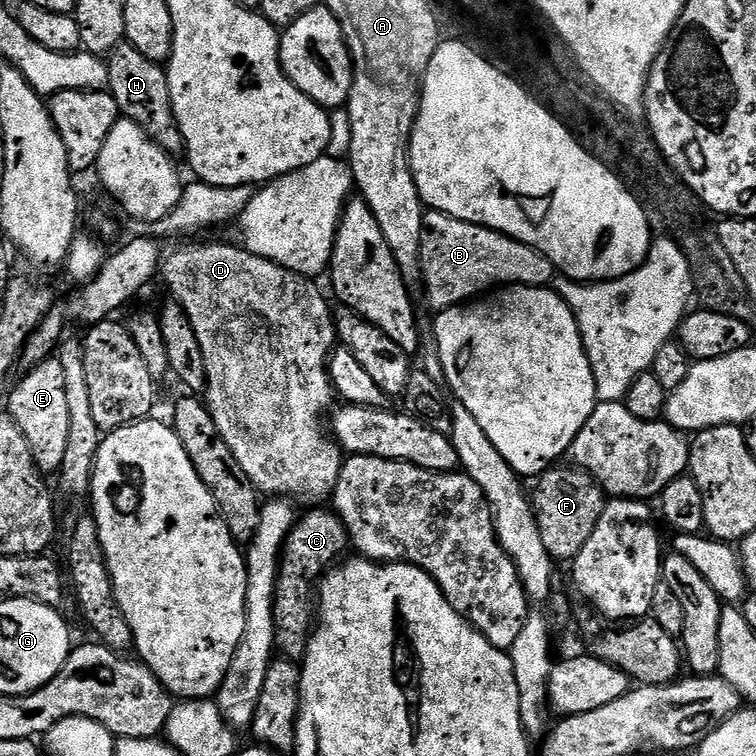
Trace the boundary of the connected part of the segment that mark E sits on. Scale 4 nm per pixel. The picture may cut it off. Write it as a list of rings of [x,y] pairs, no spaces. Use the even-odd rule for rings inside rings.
[[[49,358],[34,368],[27,369],[25,376],[15,381],[6,400],[7,411],[18,422],[30,442],[36,465],[45,474],[59,473],[66,459],[66,446],[70,443],[70,409],[66,402],[66,370],[62,370],[59,358]]]

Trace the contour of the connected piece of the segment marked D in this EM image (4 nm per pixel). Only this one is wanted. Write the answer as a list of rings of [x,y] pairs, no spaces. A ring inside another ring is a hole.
[[[192,244],[189,248],[180,248],[177,252],[170,253],[169,256],[167,253],[162,260],[162,280],[163,276],[165,282],[168,283],[169,290],[172,291],[171,295],[179,301],[185,314],[189,316],[190,325],[198,338],[198,345],[201,346],[208,379],[206,403],[214,418],[214,426],[218,426],[218,434],[222,434],[222,438],[226,438],[226,446],[230,446],[230,450],[234,450],[234,458],[238,458],[238,466],[242,466],[242,470],[246,470],[256,491],[268,498],[305,496],[308,500],[316,500],[312,502],[327,501],[336,490],[338,474],[346,459],[340,445],[326,431],[326,417],[333,407],[332,400],[334,401],[334,389],[328,373],[328,361],[331,360],[333,351],[338,344],[334,312],[328,309],[327,298],[312,285],[315,283],[309,277],[299,276],[297,272],[291,272],[266,258],[255,256],[253,252],[247,252],[243,246],[236,245],[235,248],[232,244]]]

